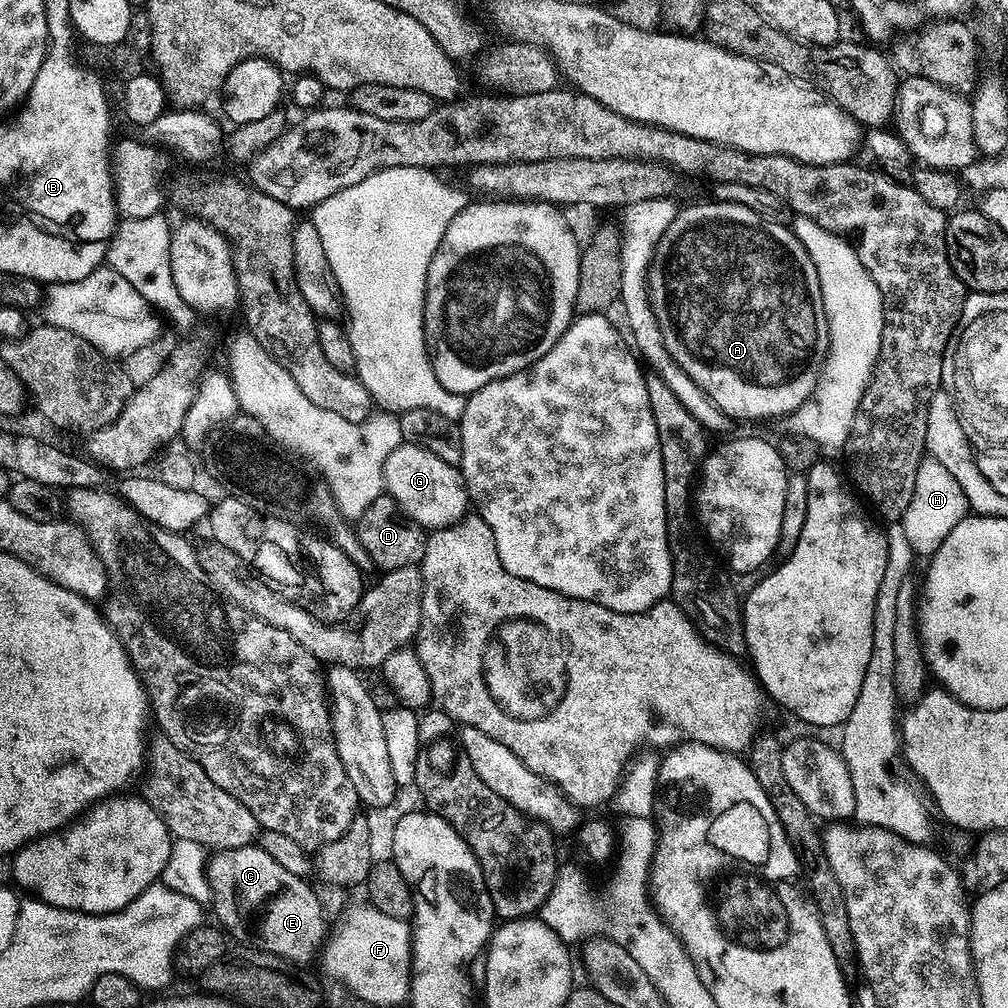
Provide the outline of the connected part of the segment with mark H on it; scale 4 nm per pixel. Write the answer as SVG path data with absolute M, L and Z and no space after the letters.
M936 460L920 463L914 482L914 498L910 498L910 506L906 506L902 521L906 539L915 555L931 558L938 546L942 546L946 534L950 534L950 530L954 530L954 526L958 526L969 512L968 498L954 476L948 474L946 466Z

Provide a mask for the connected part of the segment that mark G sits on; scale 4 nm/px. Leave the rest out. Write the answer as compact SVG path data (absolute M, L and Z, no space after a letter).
M402 442L394 450L394 454L386 458L384 488L387 495L395 498L401 510L425 530L456 524L464 519L470 508L464 473L457 465L442 462L438 454L430 454L430 450L417 444Z

